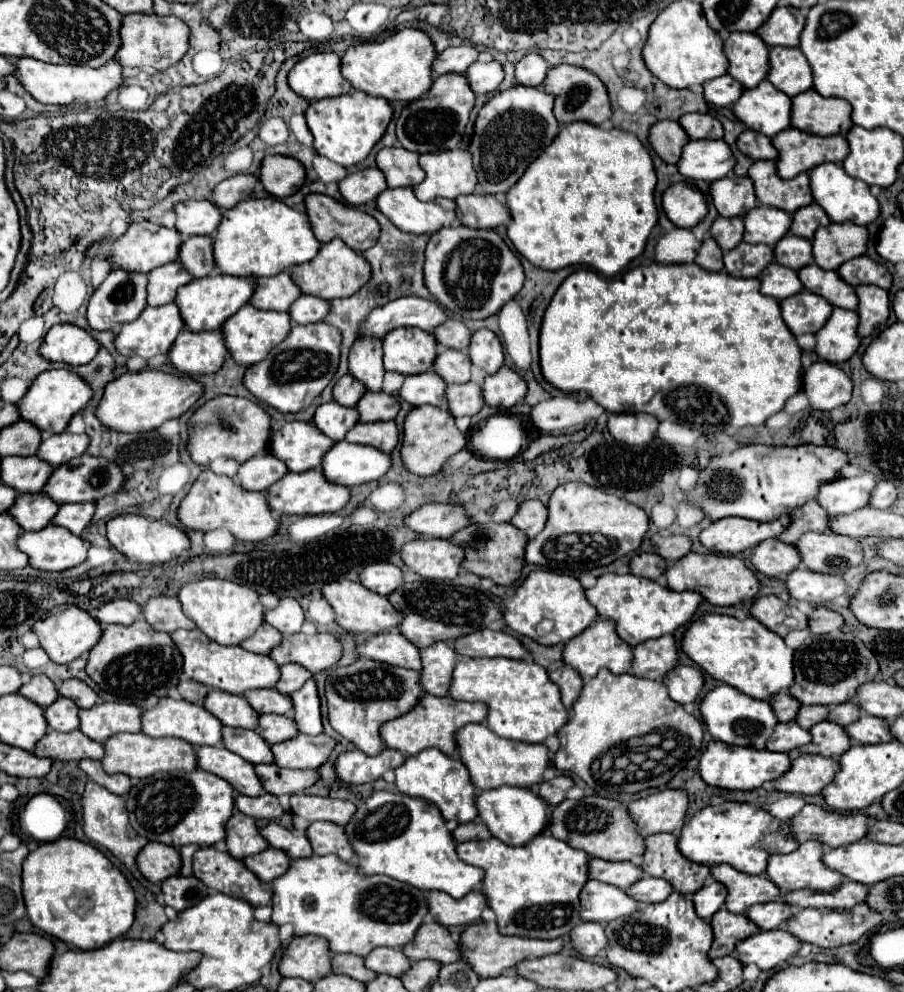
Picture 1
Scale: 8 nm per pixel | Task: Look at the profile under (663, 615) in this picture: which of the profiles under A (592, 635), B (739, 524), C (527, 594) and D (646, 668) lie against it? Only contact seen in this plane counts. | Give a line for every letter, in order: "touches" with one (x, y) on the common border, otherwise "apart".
A: touches (615, 631)
B: apart
C: touches (591, 604)
D: touches (652, 638)

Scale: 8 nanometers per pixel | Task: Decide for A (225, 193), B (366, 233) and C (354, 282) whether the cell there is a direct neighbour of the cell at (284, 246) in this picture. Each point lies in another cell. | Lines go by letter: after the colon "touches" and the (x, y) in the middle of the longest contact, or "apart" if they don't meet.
A: touches (237, 203)
B: touches (312, 228)
C: touches (308, 261)

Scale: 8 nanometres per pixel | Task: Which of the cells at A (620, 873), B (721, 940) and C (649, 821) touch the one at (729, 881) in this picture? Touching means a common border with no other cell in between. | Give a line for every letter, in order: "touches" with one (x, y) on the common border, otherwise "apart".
A: apart
B: touches (731, 911)
C: apart

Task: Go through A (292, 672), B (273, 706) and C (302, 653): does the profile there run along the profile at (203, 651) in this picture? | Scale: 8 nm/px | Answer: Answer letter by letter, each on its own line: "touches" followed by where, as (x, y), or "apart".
A: touches (279, 677)
B: touches (259, 688)
C: touches (273, 661)

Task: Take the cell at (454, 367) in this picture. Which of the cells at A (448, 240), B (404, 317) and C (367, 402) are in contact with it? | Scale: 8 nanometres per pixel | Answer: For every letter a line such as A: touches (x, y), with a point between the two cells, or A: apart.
A: apart
B: apart
C: apart

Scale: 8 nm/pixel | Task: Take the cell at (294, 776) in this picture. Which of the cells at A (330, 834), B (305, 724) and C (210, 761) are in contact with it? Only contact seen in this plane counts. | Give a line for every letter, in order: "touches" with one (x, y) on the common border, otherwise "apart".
A: apart
B: apart
C: touches (258, 778)

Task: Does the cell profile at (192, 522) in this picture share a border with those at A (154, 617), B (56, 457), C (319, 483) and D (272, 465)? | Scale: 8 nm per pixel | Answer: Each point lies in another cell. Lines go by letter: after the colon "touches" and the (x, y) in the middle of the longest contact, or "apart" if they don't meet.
A: apart
B: apart
C: touches (270, 507)
D: touches (247, 488)

